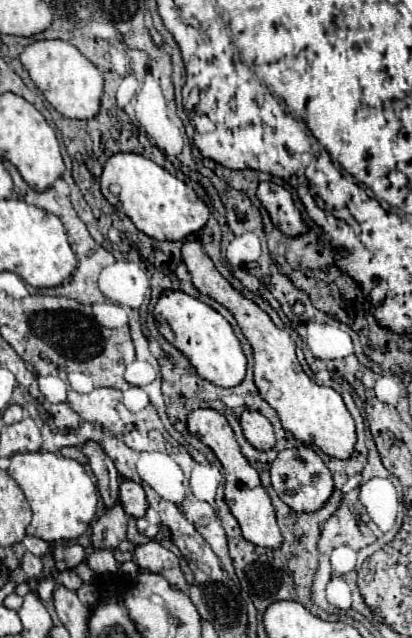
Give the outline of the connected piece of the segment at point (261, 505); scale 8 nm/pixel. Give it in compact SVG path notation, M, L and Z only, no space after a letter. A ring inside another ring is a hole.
M198 408L192 410L188 414L186 420L186 428L190 434L198 436L220 460L224 474L226 474L226 484L224 484L224 500L230 508L230 512L234 514L234 518L238 520L240 528L242 528L242 536L262 548L276 548L282 544L282 534L280 528L276 524L276 514L274 514L274 506L270 502L270 496L266 494L266 490L260 484L260 476L258 472L254 472L254 468L248 464L248 460L242 456L240 446L234 438L234 432L228 424L228 420L210 408Z

